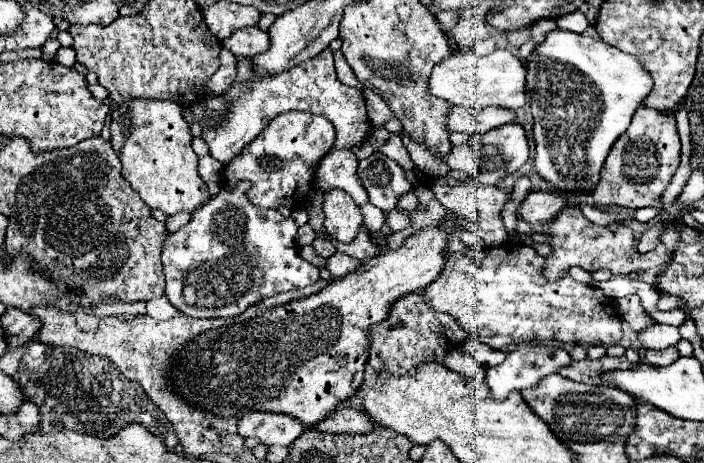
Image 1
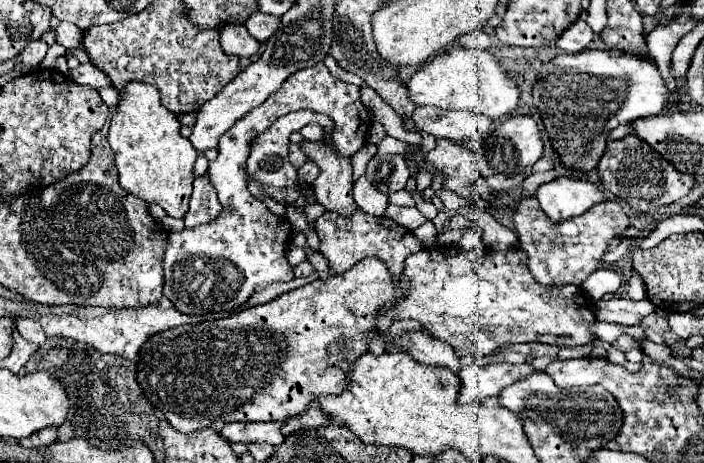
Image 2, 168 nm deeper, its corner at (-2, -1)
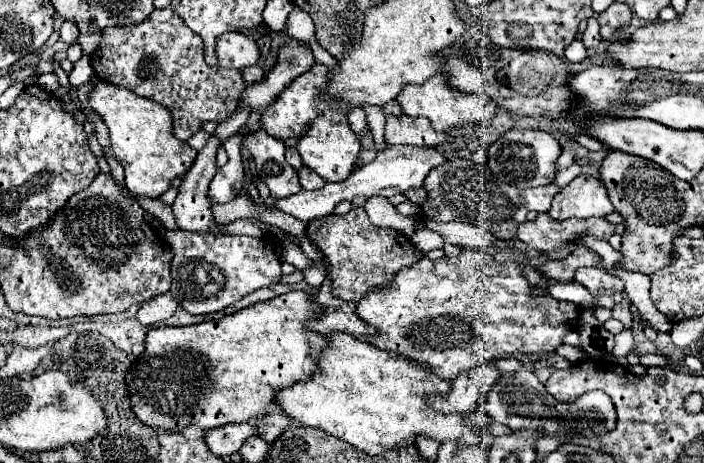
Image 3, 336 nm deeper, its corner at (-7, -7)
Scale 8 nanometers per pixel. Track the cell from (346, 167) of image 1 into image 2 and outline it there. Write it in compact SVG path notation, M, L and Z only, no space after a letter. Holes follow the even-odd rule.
M359 177L353 183L353 199L359 205L359 209L369 215L383 215L389 203L387 195L375 191L375 187L365 177Z

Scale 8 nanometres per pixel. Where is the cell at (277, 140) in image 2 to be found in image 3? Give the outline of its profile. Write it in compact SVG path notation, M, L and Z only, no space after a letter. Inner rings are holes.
M258 129L244 137L244 147L254 157L254 175L266 183L274 199L290 197L302 191L296 169L290 167L284 159L284 141Z

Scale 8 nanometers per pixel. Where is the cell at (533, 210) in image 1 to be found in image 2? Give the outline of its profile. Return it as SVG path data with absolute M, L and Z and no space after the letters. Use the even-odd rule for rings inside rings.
M557 177L549 183L543 183L535 199L551 221L565 221L585 213L589 207L609 199L607 193L599 191L589 181L577 181L569 177Z

